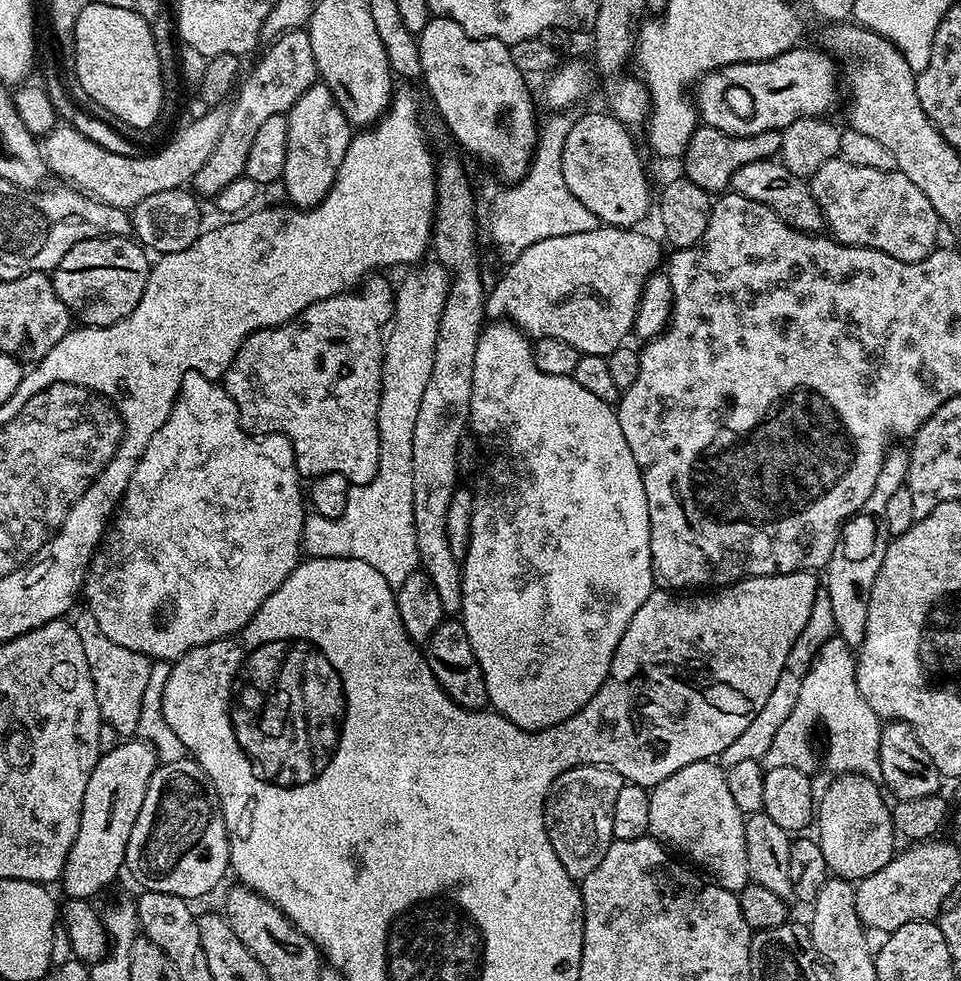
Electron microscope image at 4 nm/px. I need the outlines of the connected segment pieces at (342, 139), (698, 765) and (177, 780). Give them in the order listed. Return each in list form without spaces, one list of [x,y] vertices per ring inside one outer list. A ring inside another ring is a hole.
[[[317,82],[294,102],[286,114],[288,118],[288,145],[286,166],[282,177],[284,192],[291,203],[298,208],[313,208],[330,190],[336,180],[338,166],[346,158],[346,150],[354,135],[353,125],[348,123],[346,114],[338,106],[334,94],[323,82]]]
[[[699,760],[675,771],[649,791],[648,833],[665,847],[682,851],[704,869],[716,874],[715,881],[739,893],[749,881],[745,838],[745,813],[736,806],[725,769],[712,760]]]
[[[187,758],[157,767],[146,798],[142,798],[138,822],[130,830],[124,863],[141,889],[174,894],[189,902],[214,891],[220,879],[229,875],[228,835],[220,800],[195,760]]]

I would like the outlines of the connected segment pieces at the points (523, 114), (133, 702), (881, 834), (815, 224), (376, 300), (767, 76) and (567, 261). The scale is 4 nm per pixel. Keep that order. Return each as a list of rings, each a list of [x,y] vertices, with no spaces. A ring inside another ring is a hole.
[[[432,16],[420,33],[416,42],[420,55],[420,76],[448,127],[448,132],[469,152],[477,156],[484,164],[489,164],[504,182],[523,179],[532,164],[536,150],[538,121],[536,122],[536,104],[532,101],[529,81],[524,73],[514,66],[510,58],[509,45],[494,38],[475,40],[458,22],[445,16]]]
[[[87,610],[81,612],[80,617],[75,617],[74,623],[78,630],[78,638],[82,638],[82,650],[86,650],[86,662],[90,666],[90,678],[94,682],[94,694],[98,698],[100,719],[107,727],[109,724],[120,735],[120,738],[135,737],[139,711],[142,709],[142,696],[150,679],[153,661],[140,652],[126,650],[126,646],[118,646],[118,642],[110,642],[110,638],[106,638],[106,634],[102,634],[102,630],[98,630],[98,622],[94,618],[94,614]]]
[[[837,775],[833,780],[824,797],[821,800],[819,797],[818,815],[814,820],[815,827],[820,827],[820,849],[829,869],[841,868],[844,871],[841,873],[856,878],[869,876],[871,872],[882,870],[882,866],[892,860],[897,847],[889,801],[884,801],[885,793],[871,775]]]
[[[779,159],[746,162],[746,166],[738,166],[732,175],[731,191],[742,198],[750,198],[750,202],[762,202],[782,222],[786,222],[794,230],[809,234],[820,234],[825,231],[824,215],[814,198],[809,181],[802,176],[795,176]]]
[[[373,274],[363,281],[351,292],[339,292],[336,296],[322,298],[306,310],[302,310],[293,320],[287,320],[273,328],[263,328],[253,332],[244,339],[244,345],[238,350],[238,354],[230,362],[228,371],[222,377],[224,389],[230,394],[230,398],[238,406],[240,424],[249,434],[261,434],[260,432],[281,432],[292,443],[292,452],[296,455],[294,467],[301,477],[315,478],[327,472],[337,472],[348,480],[349,485],[368,484],[378,474],[378,406],[380,405],[380,365],[384,359],[384,341],[386,329],[392,323],[394,311],[394,288],[383,280],[383,275]]]
[[[797,46],[778,54],[769,60],[751,60],[741,64],[731,64],[715,68],[712,72],[706,72],[694,85],[694,103],[699,119],[707,127],[714,130],[722,130],[727,136],[746,138],[754,134],[762,134],[766,130],[780,132],[790,126],[796,119],[807,116],[823,117],[836,104],[836,80],[838,84],[838,64],[827,52],[816,48],[804,48]],[[731,92],[745,92],[752,105],[748,113],[739,112],[734,105],[728,101]]]
[[[599,226],[596,230],[589,230],[580,234],[562,234],[558,237],[543,238],[542,241],[534,243],[527,247],[526,250],[519,254],[518,258],[509,263],[501,274],[500,281],[496,285],[491,285],[490,291],[486,296],[486,312],[493,321],[511,322],[524,333],[525,336],[533,341],[542,338],[558,338],[562,342],[566,342],[570,346],[574,346],[581,354],[585,356],[603,356],[607,358],[617,347],[623,345],[628,340],[632,332],[632,323],[636,317],[638,310],[638,302],[640,295],[644,289],[644,283],[651,278],[652,273],[657,271],[662,264],[662,256],[660,260],[660,248],[647,236],[646,233],[640,232],[636,228],[614,228],[611,226]]]

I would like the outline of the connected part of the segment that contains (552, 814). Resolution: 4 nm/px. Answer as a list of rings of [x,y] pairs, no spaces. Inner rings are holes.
[[[580,764],[552,783],[548,801],[544,803],[544,825],[558,862],[566,866],[566,874],[582,878],[606,858],[606,850],[613,841],[614,801],[625,782],[623,776],[603,764]]]

